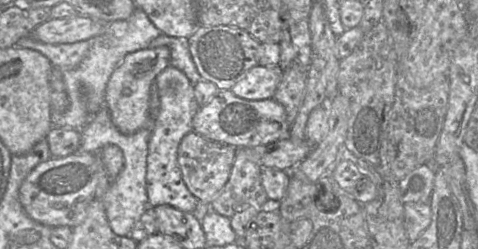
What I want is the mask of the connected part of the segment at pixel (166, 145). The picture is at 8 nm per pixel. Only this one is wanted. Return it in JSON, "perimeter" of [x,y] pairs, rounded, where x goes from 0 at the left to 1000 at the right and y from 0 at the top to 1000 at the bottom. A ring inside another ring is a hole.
{"perimeter":[[[362,265],[347,269],[324,317],[335,394],[320,526],[310,578],[308,779],[314,831],[356,823],[385,851],[404,851],[414,799],[391,755],[372,659],[372,590],[381,554],[404,526],[404,474],[418,438],[408,386],[406,341],[391,305]]]}

